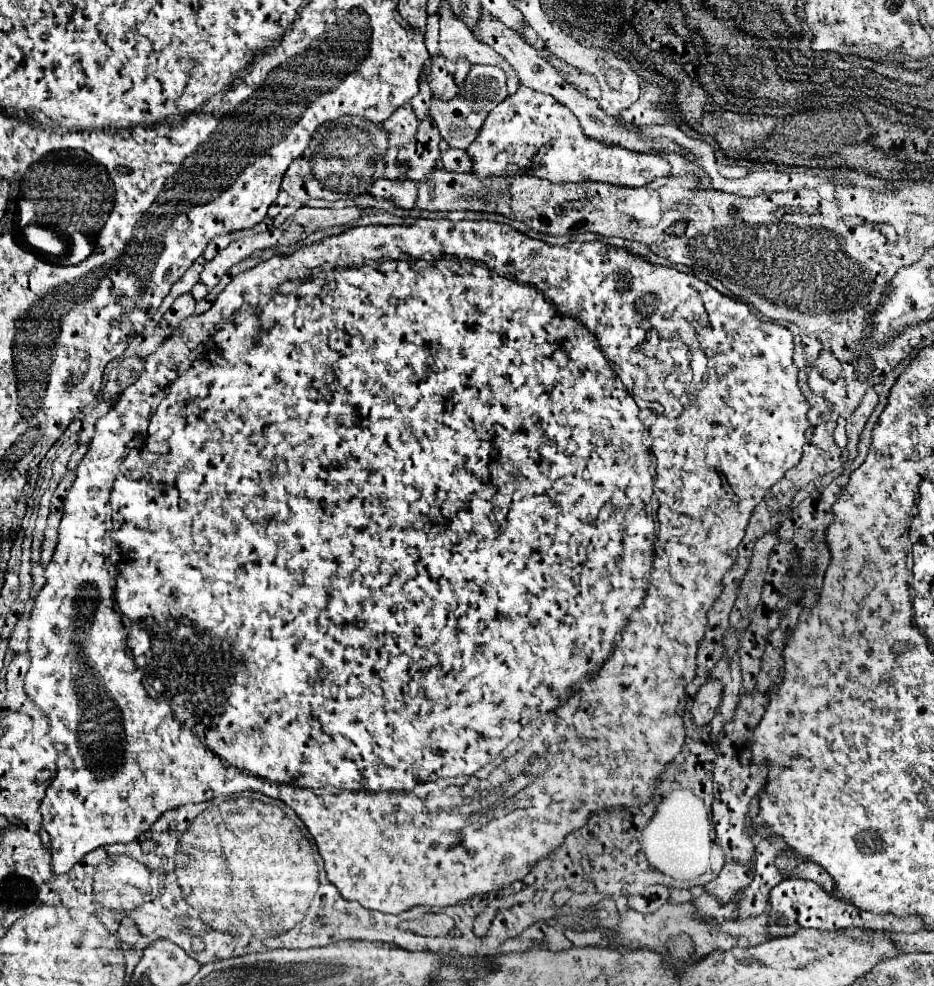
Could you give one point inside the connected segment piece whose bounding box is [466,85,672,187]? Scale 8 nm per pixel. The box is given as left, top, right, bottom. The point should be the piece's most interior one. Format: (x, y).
(531, 130)

